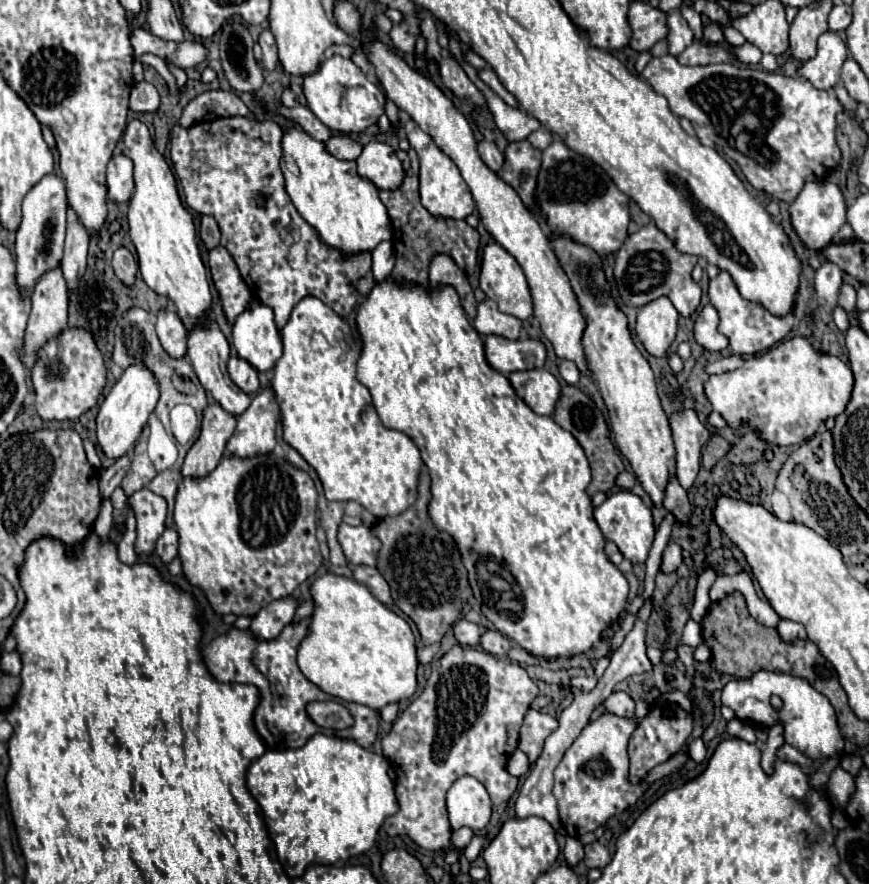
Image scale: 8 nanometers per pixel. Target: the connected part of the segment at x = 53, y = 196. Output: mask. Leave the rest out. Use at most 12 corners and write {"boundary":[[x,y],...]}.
{"boundary":[[63,176],[23,200],[15,284],[23,296],[61,266],[67,232]]}

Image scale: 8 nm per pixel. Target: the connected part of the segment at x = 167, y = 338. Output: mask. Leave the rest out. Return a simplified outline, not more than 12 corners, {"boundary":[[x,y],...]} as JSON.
{"boundary":[[161,310],[157,336],[171,358],[185,358],[187,330],[175,310]]}

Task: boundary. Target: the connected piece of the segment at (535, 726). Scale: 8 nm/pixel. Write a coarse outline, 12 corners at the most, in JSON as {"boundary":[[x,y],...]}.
{"boundary":[[539,710],[527,712],[519,750],[531,764],[543,742],[557,730],[557,718]]}

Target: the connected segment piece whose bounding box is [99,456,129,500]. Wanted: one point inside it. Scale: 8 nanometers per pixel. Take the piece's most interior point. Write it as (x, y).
(109, 480)

